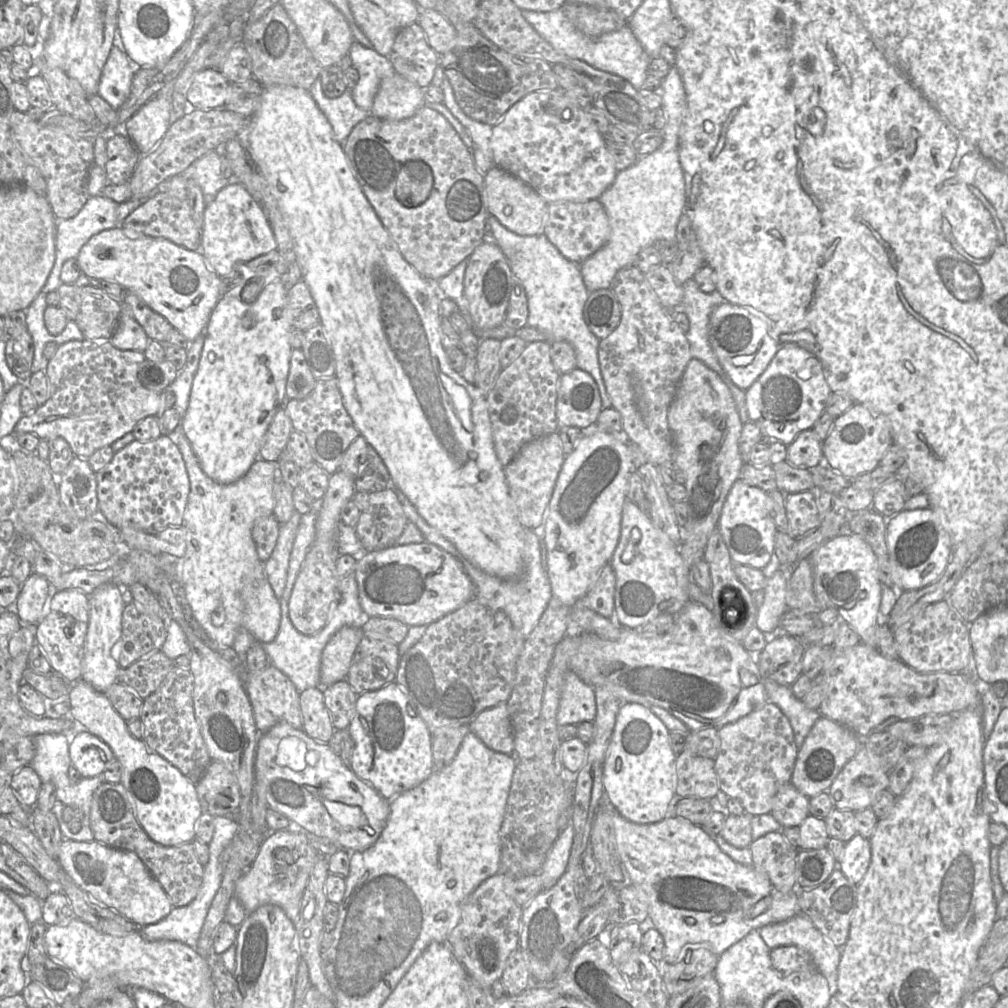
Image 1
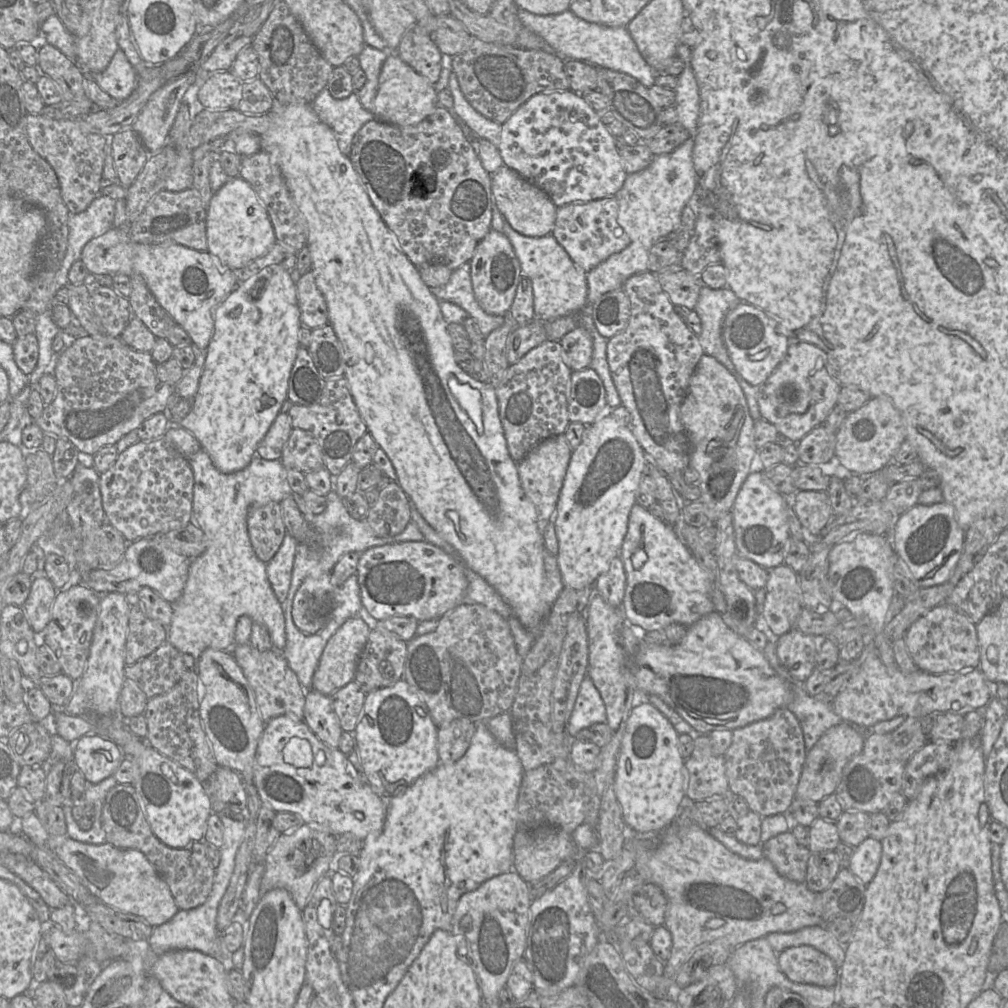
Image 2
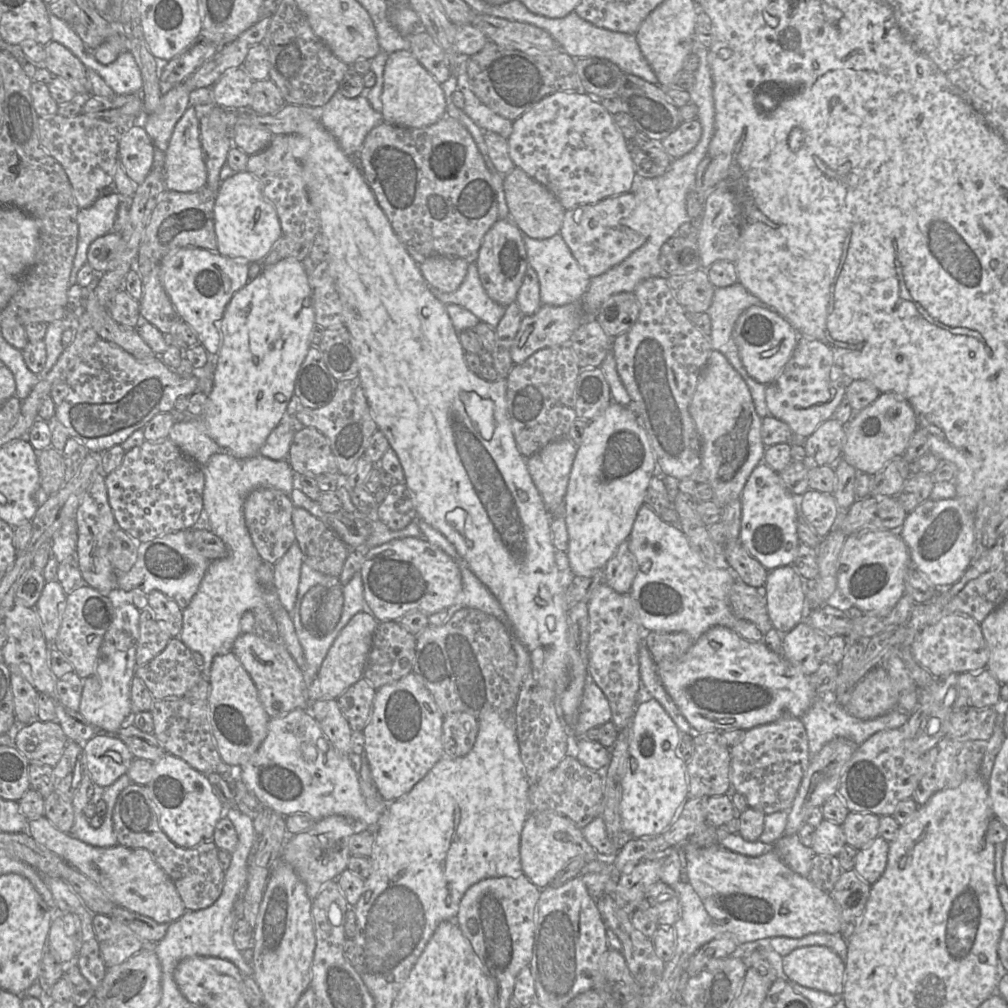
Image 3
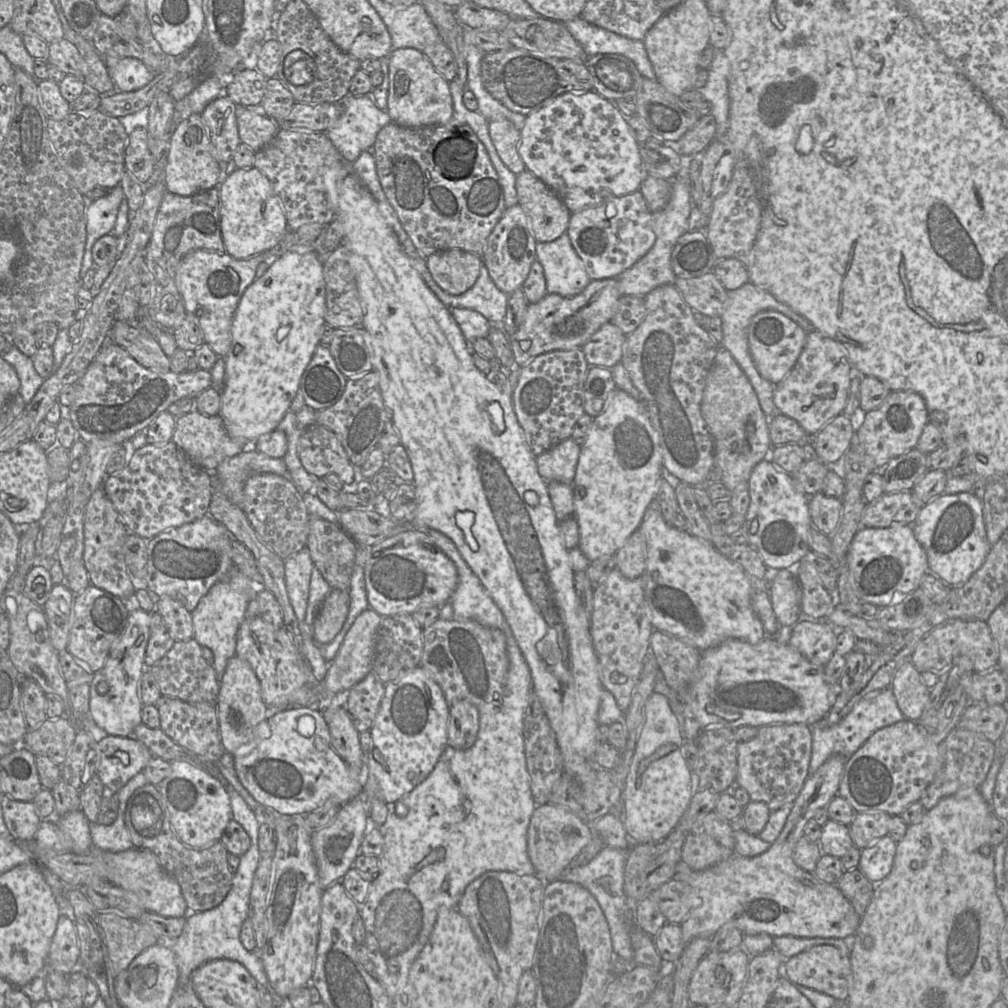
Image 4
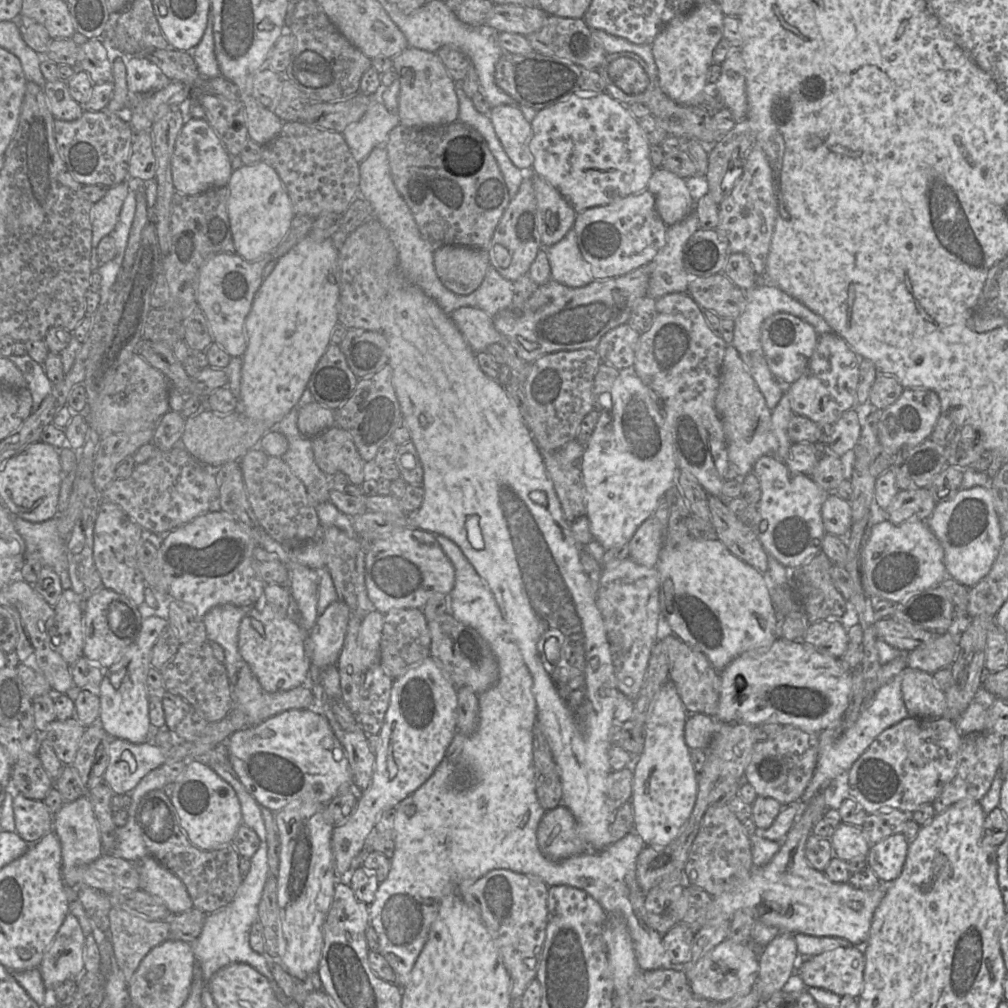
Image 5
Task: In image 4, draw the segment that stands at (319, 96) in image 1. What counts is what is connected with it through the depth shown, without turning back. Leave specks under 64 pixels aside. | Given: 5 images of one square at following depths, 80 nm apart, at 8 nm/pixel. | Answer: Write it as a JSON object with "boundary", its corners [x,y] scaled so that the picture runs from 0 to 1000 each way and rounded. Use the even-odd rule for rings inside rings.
{"boundary":[[[344,93],[335,100],[338,100],[340,111],[322,132],[338,154],[349,162],[360,150],[369,147],[374,132],[388,122],[388,118],[383,110],[372,104],[366,94],[349,95]]]}

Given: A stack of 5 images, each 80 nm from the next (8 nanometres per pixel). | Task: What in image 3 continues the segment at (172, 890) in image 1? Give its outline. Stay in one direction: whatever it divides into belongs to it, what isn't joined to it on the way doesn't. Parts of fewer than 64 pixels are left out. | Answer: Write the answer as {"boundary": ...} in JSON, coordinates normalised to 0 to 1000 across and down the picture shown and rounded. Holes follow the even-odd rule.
{"boundary":[[[130,778],[118,788],[111,814],[117,838],[148,844],[174,877],[186,903],[207,900],[216,892],[223,874],[223,863],[216,851],[217,841],[211,834],[201,835],[191,841],[181,841],[173,837],[158,819],[157,803],[149,793],[144,779]]]}

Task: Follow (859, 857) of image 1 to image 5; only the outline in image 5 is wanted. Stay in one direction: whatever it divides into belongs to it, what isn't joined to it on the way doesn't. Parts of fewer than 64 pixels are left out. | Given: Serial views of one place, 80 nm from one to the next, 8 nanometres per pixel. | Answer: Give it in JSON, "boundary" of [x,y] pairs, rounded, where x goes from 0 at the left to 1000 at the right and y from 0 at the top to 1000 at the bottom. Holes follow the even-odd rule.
{"boundary":[[[890,826],[864,838],[859,854],[873,874],[884,876],[893,869],[902,835],[897,826]]]}

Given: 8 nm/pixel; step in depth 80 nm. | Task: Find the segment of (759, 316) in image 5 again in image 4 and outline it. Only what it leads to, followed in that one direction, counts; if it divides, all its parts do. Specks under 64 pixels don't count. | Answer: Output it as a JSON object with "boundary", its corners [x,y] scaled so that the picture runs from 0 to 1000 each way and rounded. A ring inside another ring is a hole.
{"boundary":[[[745,280],[738,282],[732,287],[724,288],[722,290],[722,298],[716,312],[714,313],[717,326],[717,335],[714,343],[724,348],[730,359],[733,361],[733,363],[742,374],[745,382],[747,383],[756,408],[762,414],[766,414],[771,410],[771,406],[767,396],[769,382],[754,372],[746,356],[741,334],[741,326],[745,315],[754,309],[768,308],[787,316],[789,319],[794,321],[801,329],[810,327],[798,313],[788,309],[783,303],[772,298],[764,290],[750,284]]]}

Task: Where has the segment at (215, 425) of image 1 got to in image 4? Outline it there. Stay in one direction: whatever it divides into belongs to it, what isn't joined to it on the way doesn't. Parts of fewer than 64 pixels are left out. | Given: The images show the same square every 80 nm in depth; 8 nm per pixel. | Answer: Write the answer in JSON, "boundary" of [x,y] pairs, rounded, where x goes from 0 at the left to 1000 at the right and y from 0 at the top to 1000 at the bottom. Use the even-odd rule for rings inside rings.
{"boundary":[[[285,249],[276,255],[271,262],[267,264],[264,270],[256,277],[253,277],[242,289],[229,324],[229,342],[223,353],[220,355],[223,359],[223,371],[222,371],[222,385],[218,389],[219,404],[217,412],[220,415],[223,425],[226,431],[240,438],[253,438],[260,432],[267,430],[274,426],[275,422],[287,408],[288,401],[297,387],[297,380],[299,373],[306,362],[313,343],[316,340],[318,329],[323,324],[321,311],[323,302],[323,285],[320,274],[319,255],[312,250],[305,250],[298,252],[295,250]]]}

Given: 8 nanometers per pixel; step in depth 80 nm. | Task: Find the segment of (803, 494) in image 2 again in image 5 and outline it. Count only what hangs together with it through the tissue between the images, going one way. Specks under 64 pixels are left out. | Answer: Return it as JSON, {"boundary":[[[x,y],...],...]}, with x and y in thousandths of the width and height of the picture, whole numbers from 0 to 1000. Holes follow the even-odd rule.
{"boundary":[[[822,490],[815,501],[814,511],[821,530],[832,534],[839,533],[845,523],[843,499],[827,490]]]}

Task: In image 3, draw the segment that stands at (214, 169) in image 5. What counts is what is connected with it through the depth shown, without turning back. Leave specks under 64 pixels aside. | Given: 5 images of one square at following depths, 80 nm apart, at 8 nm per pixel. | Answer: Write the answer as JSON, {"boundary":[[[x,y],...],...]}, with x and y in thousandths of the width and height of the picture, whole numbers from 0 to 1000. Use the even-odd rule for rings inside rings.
{"boundary":[[[189,104],[186,106],[172,128],[164,151],[162,169],[165,188],[190,190],[204,185],[205,169],[198,141],[197,118]]]}

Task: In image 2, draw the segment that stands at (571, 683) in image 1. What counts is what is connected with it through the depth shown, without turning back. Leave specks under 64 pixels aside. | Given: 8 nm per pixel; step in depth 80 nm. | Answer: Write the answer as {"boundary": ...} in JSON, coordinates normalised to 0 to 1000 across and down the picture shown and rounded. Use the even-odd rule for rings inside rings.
{"boundary":[[[580,672],[575,680],[573,690],[563,717],[563,727],[570,731],[574,725],[593,717],[601,717],[599,696],[589,678]]]}

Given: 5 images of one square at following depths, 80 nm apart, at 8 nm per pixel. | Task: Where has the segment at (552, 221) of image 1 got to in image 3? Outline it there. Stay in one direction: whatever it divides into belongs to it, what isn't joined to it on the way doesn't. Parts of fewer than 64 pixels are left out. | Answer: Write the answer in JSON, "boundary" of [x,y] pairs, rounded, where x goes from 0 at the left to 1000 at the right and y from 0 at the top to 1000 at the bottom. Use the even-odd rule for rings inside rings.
{"boundary":[[[622,189],[590,201],[575,202],[561,208],[555,232],[584,275],[593,274],[617,260],[640,240],[640,234],[622,223],[622,216],[629,205],[630,195]]]}

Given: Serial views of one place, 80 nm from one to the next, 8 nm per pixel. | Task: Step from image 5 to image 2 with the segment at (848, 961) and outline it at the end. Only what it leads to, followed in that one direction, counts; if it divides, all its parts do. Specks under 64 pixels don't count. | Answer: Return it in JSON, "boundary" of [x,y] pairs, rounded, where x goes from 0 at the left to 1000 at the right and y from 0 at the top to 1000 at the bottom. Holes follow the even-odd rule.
{"boundary":[[[795,938],[783,939],[771,946],[775,963],[787,974],[827,979],[832,960],[827,953],[812,941]]]}

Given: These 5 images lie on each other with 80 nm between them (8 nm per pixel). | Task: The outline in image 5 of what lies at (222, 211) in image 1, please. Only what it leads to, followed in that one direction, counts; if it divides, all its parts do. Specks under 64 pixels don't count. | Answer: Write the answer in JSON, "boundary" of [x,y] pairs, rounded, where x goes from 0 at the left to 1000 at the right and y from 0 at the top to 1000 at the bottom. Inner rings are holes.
{"boundary":[[[261,160],[232,169],[224,185],[233,251],[245,259],[260,257],[278,241],[293,214],[284,188],[274,170]]]}

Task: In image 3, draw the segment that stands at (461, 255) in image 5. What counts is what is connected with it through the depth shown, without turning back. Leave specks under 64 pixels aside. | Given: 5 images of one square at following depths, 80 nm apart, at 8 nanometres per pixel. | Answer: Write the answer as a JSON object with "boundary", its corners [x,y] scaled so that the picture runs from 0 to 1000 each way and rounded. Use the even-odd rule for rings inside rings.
{"boundary":[[[429,254],[416,262],[416,268],[426,285],[447,291],[459,280],[464,263],[458,256]]]}

